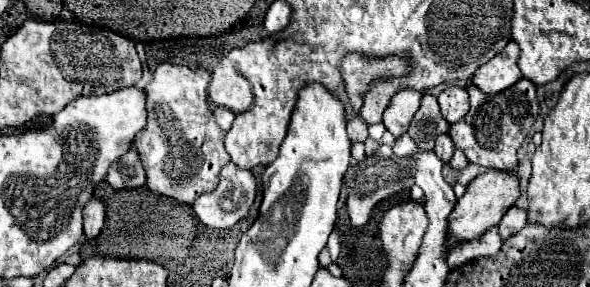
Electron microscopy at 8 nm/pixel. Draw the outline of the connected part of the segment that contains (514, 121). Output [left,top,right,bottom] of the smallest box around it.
[449,78,541,172]

